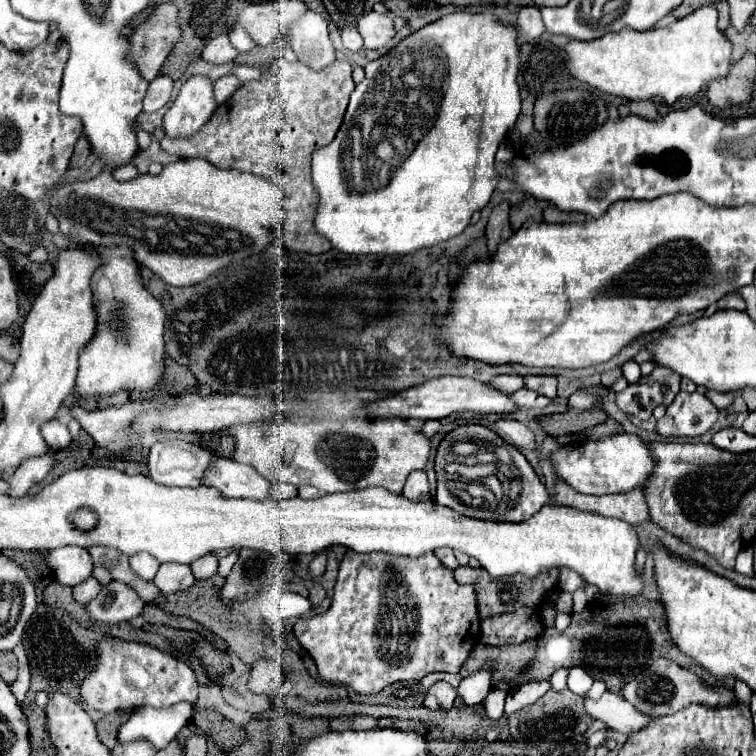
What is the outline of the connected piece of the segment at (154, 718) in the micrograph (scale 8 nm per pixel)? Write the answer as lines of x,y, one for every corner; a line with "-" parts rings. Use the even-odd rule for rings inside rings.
175,704
171,708
139,708
117,730
117,742
127,744
147,740
155,750
163,750
177,732
191,720
193,704

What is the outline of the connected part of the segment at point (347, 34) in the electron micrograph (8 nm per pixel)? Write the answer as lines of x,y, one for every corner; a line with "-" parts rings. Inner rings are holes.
343,28
341,30
341,40
343,40
343,46
351,52
357,52
357,50
363,48
363,40
361,40
361,36
355,28

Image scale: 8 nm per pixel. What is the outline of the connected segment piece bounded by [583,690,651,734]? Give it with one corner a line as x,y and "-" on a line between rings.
605,692
599,700
591,700
585,696
585,712
593,720
601,720
609,730
629,734
639,728
643,728
647,722
651,722
649,716
643,716
641,712
635,712
627,700
619,698
615,692

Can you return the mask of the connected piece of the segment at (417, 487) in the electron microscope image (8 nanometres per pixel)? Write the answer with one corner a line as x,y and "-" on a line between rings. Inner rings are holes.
411,472
411,476
407,478
403,492
405,498
409,498
411,502
423,502
423,500
431,500
429,494
429,482
427,482
427,474
425,472

